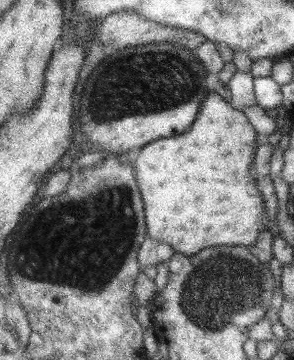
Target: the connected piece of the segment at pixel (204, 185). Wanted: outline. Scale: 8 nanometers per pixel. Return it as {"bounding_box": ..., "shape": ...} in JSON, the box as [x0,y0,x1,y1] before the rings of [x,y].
{"bounding_box":[132,90,268,255],"shape":[[[220,90],[209,92],[208,95],[200,101],[200,110],[198,111],[197,119],[194,119],[194,123],[191,125],[190,131],[184,131],[182,135],[150,141],[147,145],[144,145],[142,149],[138,149],[138,157],[136,157],[132,163],[135,172],[134,177],[136,177],[136,183],[138,183],[138,191],[140,191],[142,201],[144,201],[144,215],[146,215],[146,221],[144,221],[144,223],[146,223],[145,237],[154,239],[159,243],[168,243],[175,253],[180,253],[181,255],[195,255],[198,251],[206,247],[253,245],[255,243],[254,241],[256,241],[256,237],[258,237],[258,233],[268,227],[268,215],[264,210],[262,195],[260,195],[260,191],[256,189],[256,181],[250,177],[250,167],[253,163],[252,155],[258,147],[256,131],[254,131],[246,115],[244,115],[240,109],[232,109],[232,107],[230,107],[228,100],[223,97]]]}

